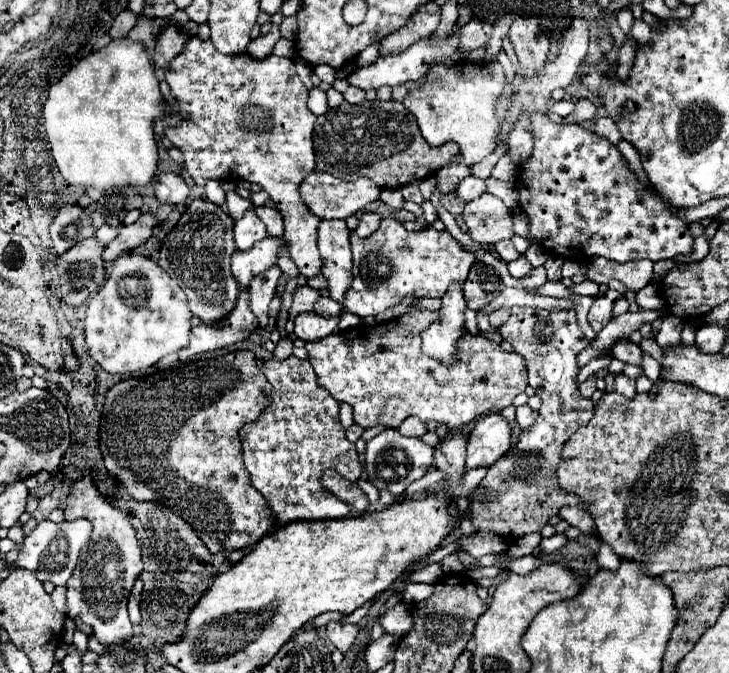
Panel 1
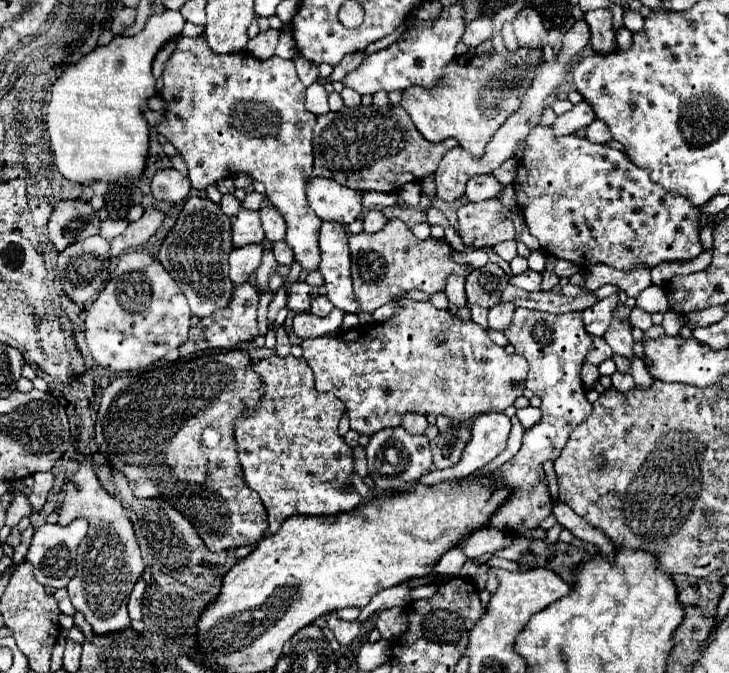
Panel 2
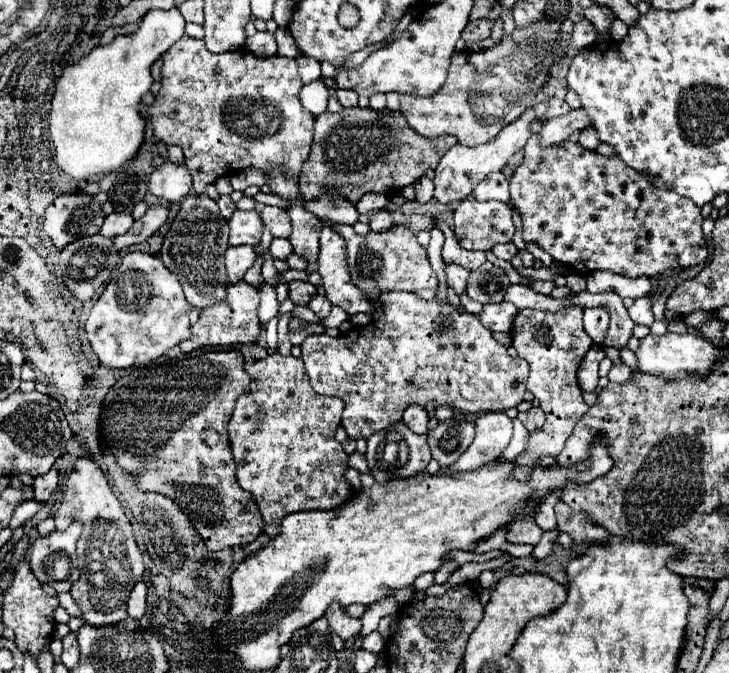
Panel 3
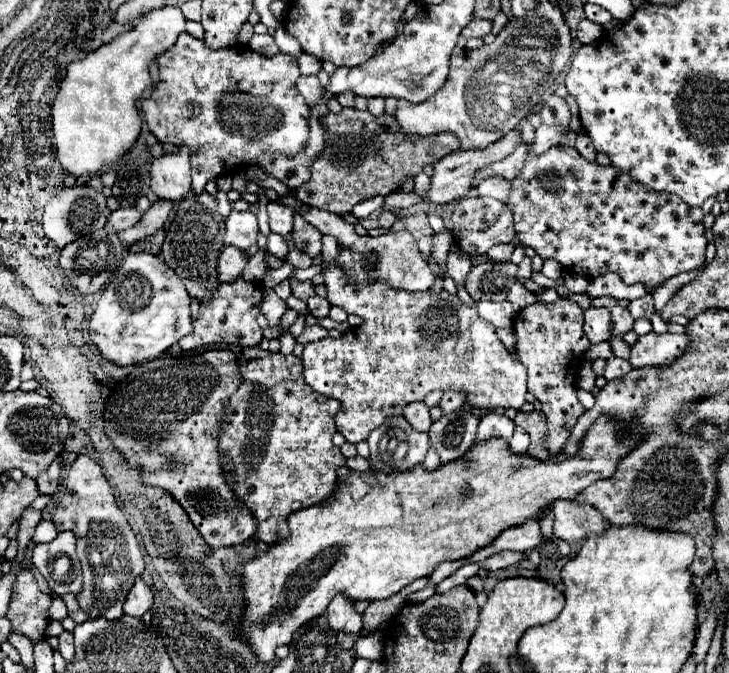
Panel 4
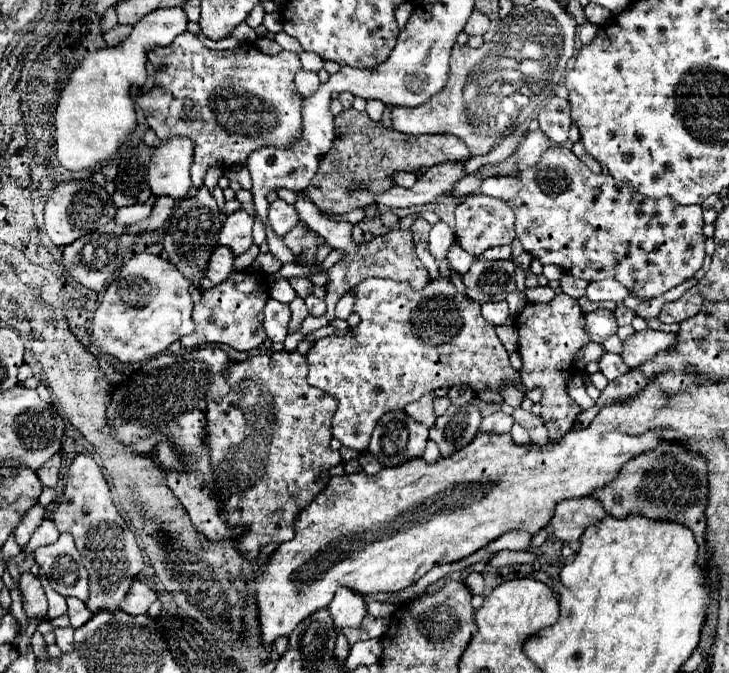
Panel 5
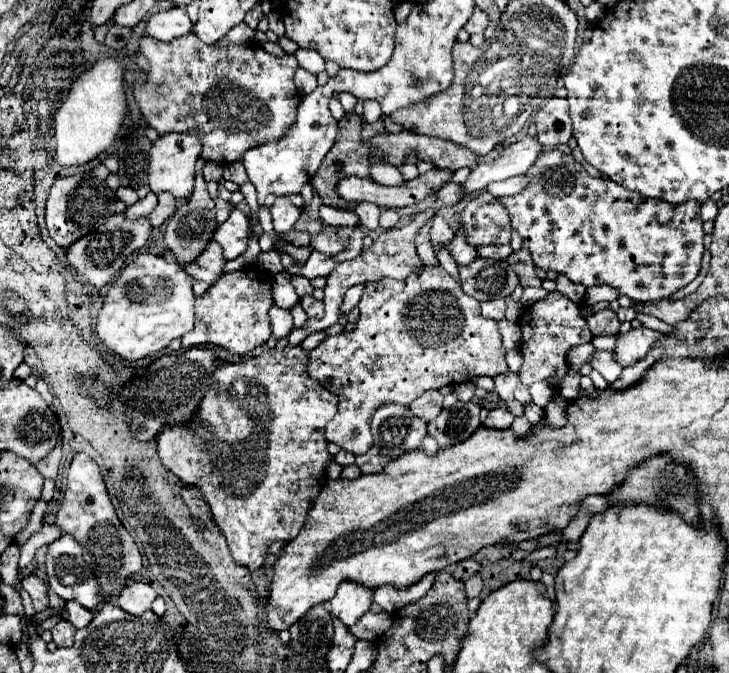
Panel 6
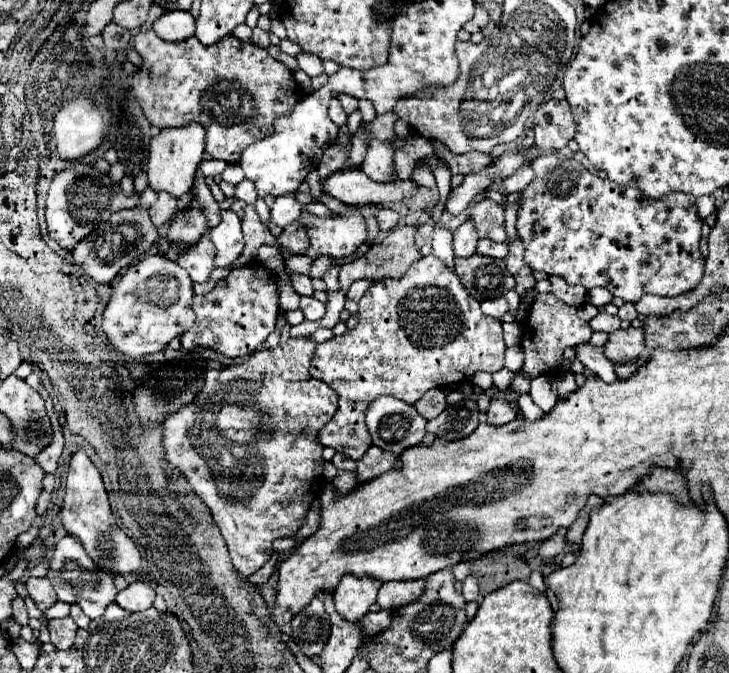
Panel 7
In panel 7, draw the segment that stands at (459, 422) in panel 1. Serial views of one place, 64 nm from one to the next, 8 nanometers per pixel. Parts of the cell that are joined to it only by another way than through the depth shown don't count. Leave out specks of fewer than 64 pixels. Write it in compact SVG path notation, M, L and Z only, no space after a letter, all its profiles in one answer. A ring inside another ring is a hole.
M434 254L416 260L404 278L384 278L376 280L370 290L358 302L360 322L356 328L334 336L332 340L318 344L318 350L312 358L310 374L326 382L338 394L338 410L328 424L318 432L318 442L322 446L332 446L336 452L360 460L366 450L372 446L370 432L364 424L366 406L378 396L394 396L416 404L430 388L444 388L458 382L468 382L476 372L498 372L504 368L504 338L502 322L498 318L484 316L480 302L472 298L462 286L454 270L450 270Z

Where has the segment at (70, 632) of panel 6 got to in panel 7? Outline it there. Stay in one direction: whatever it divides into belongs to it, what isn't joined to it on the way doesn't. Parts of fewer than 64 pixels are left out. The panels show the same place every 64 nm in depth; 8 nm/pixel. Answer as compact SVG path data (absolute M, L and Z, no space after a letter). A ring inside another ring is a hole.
M68 616L68 618L50 620L48 630L50 630L50 638L52 638L52 644L56 646L56 650L68 650L74 644L74 634L76 634L78 626Z

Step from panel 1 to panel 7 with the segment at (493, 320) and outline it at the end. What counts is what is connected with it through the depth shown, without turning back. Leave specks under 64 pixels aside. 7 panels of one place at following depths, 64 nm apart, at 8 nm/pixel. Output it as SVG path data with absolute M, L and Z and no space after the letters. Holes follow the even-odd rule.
M500 296L500 298L492 298L492 300L484 300L482 302L482 312L486 316L492 316L492 318L502 318L508 310L508 304L506 300Z

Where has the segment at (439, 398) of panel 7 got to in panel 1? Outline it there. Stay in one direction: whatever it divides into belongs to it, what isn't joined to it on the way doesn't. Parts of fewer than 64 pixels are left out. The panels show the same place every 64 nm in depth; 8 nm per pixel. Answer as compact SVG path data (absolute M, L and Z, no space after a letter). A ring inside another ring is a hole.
M408 416L402 424L400 424L400 428L398 428L398 432L402 432L402 434L406 434L406 436L424 436L426 434L426 424L420 420L420 418L414 418L414 416Z

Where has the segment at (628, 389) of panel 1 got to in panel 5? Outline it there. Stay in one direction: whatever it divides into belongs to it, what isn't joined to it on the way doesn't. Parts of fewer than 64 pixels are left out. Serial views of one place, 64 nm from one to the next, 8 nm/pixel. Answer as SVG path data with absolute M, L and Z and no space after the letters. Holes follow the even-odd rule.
M604 354L602 358L598 358L598 364L600 364L600 372L608 380L614 380L614 378L626 374L626 370L628 370L628 366L622 362L622 358L618 354Z

